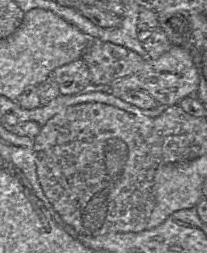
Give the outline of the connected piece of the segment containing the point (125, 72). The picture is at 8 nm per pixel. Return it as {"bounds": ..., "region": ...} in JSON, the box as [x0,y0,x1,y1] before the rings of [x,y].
{"bounds":[81,38,148,85],"region":[[[92,38],[81,59],[88,66],[92,85],[109,85],[140,71],[148,58],[123,46]]]}

